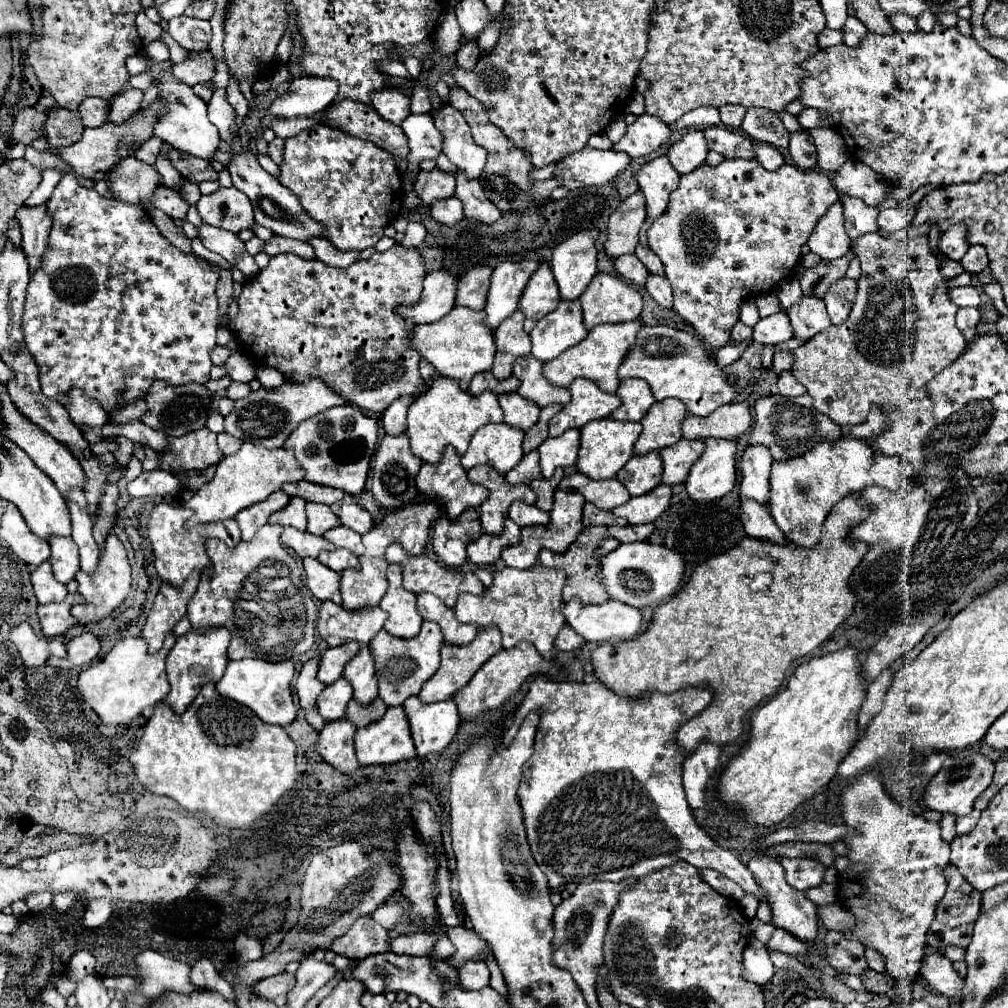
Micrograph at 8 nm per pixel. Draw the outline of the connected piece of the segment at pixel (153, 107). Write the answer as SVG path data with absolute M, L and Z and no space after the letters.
M157 97L147 109L141 109L137 113L133 113L125 123L105 123L101 127L95 127L95 129L85 129L83 131L83 137L69 145L69 147L61 147L57 149L57 155L59 159L63 159L67 163L67 167L71 169L71 173L75 173L77 177L83 177L83 179L91 179L97 171L109 171L111 167L117 165L117 161L121 159L117 155L117 149L119 145L133 145L133 149L137 149L141 143L145 143L147 139L153 137L153 127L157 125L157 119L161 119L165 111L165 99Z

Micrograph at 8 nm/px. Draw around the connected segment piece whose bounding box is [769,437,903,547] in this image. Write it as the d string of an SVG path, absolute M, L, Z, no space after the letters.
M841 437L833 445L819 443L803 457L773 463L769 511L789 543L797 547L815 547L821 537L821 525L837 501L861 493L869 485L899 491L901 483L899 457L875 453L863 439Z

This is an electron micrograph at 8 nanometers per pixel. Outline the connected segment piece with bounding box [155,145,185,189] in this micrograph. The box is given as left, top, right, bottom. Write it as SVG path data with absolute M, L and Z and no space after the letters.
M163 145L163 151L161 151L161 155L157 157L155 167L157 167L157 171L161 173L165 187L169 187L169 189L179 189L179 187L185 183L185 179L173 169L173 165L169 163L169 159L165 159L165 151L167 151L167 149L169 149L169 145Z

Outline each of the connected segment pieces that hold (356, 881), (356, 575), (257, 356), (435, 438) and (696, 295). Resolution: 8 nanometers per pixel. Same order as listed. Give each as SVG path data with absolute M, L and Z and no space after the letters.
M353 841L313 855L303 879L299 923L287 933L287 939L283 939L283 943L273 953L237 967L237 979L243 985L253 985L259 979L283 973L287 963L301 961L317 949L331 949L331 943L341 937L357 917L371 915L381 903L387 901L387 897L399 889L401 877L395 869L395 857L397 851L367 847Z
M433 501L429 503L411 503L391 515L387 515L379 525L375 525L367 535L363 535L363 545L365 545L365 553L359 557L361 567L359 569L345 569L341 573L341 593L343 593L343 607L345 609L369 609L379 605L379 599L385 595L387 591L387 561L385 561L385 549L399 541L401 547L409 553L409 555L423 555L427 539L429 539L429 527L431 521L437 515L437 505Z
M391 247L389 251L375 251L371 255L371 259L359 259L357 263L345 267L345 269L339 269L339 267L329 267L327 263L319 261L319 259L301 259L293 253L283 253L283 255L275 255L271 257L269 265L265 269L261 269L255 277L251 277L245 285L243 285L243 291L241 291L241 297L237 299L239 303L239 315L231 321L231 327L235 329L235 335L239 339L239 345L243 349L243 353L247 353L255 365L269 365L269 367L275 367L279 369L287 381L297 381L297 383L309 383L309 379L325 379L329 383L329 387L333 387L333 391L337 391L339 395L343 395L349 403L353 405L359 405L361 409L367 409L367 411L373 411L373 413L381 413L385 411L395 399L399 399L401 395L411 395L411 397L417 397L421 393L421 387L423 387L423 379L419 375L419 359L421 355L409 347L407 339L409 339L409 331L413 329L413 323L411 321L405 321L401 319L395 309L399 305L415 305L421 297L421 291L423 291L423 277L425 277L425 267L423 267L423 259L419 255L419 251L415 249L405 249L405 247Z
M439 377L429 385L423 395L419 395L411 403L405 435L409 435L413 455L419 455L423 463L439 463L445 447L449 445L453 445L457 449L457 455L461 457L469 447L473 433L487 423L503 423L497 395L485 391L483 395L473 397L467 391L461 391L455 379Z
M725 159L719 165L703 165L693 173L681 175L679 187L671 193L667 209L649 231L649 247L665 265L665 275L673 287L673 309L695 327L701 341L711 351L731 341L731 329L739 321L741 303L751 293L765 293L789 279L801 259L801 247L807 243L821 215L839 199L829 177L821 171L799 171L783 165L777 171L763 169L757 161Z

